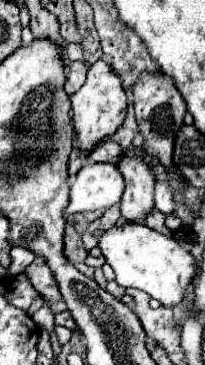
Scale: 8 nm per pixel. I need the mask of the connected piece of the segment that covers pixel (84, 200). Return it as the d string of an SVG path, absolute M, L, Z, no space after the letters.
M89 162L79 170L71 184L71 196L63 218L77 212L111 208L113 204L119 204L123 188L125 182L115 164Z

